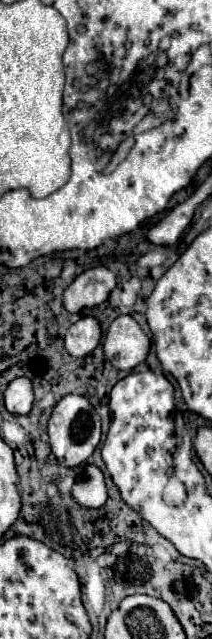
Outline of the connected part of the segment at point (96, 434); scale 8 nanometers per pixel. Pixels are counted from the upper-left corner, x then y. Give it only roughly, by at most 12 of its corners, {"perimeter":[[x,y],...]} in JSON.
{"perimeter":[[65,395],[47,433],[59,465],[77,467],[99,445],[101,421],[81,395]]}

